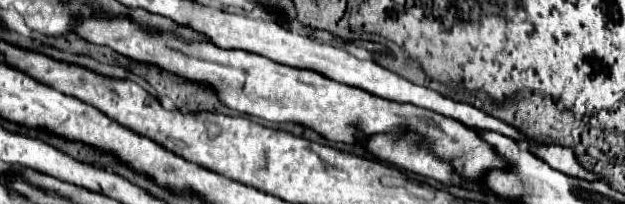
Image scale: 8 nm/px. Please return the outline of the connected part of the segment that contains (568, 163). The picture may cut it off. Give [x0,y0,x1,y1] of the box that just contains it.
[529,143,599,179]

